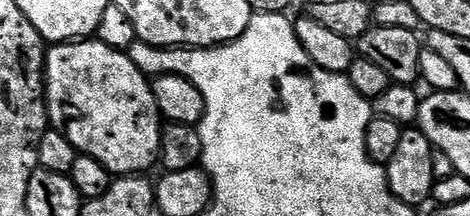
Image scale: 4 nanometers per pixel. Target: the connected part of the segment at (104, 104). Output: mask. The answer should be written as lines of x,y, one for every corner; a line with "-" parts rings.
77,40
74,42
62,42
53,45
47,51
44,59
44,92
46,95
46,105
48,107
49,123
60,133
66,136
66,140
70,140
72,147
80,154
89,154
94,160
98,160
106,167
114,176
140,176
153,165
157,165
160,156
160,132
162,129
162,119
160,109
156,107
154,100
154,92
152,91
152,83
142,73
139,65
133,59
129,58
123,50
115,50
99,40

